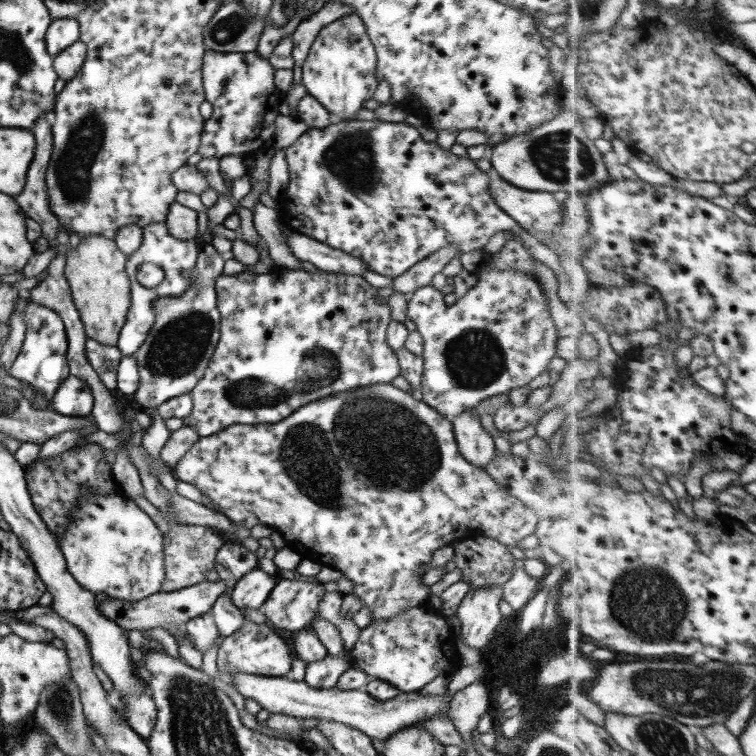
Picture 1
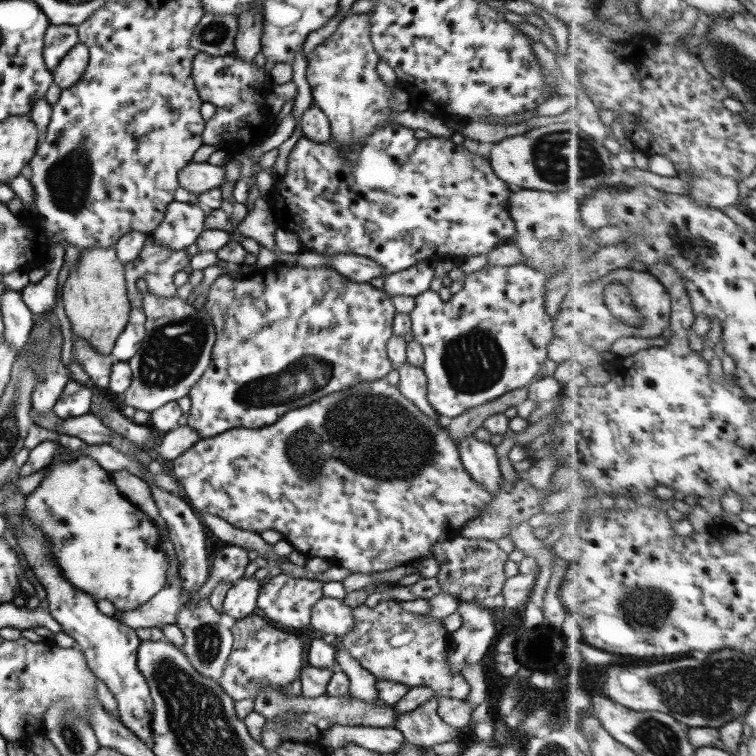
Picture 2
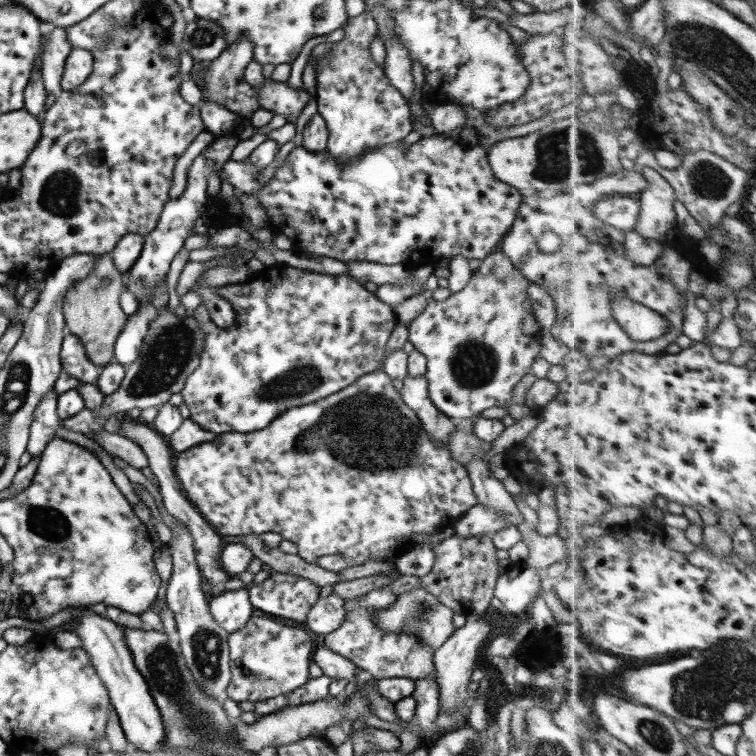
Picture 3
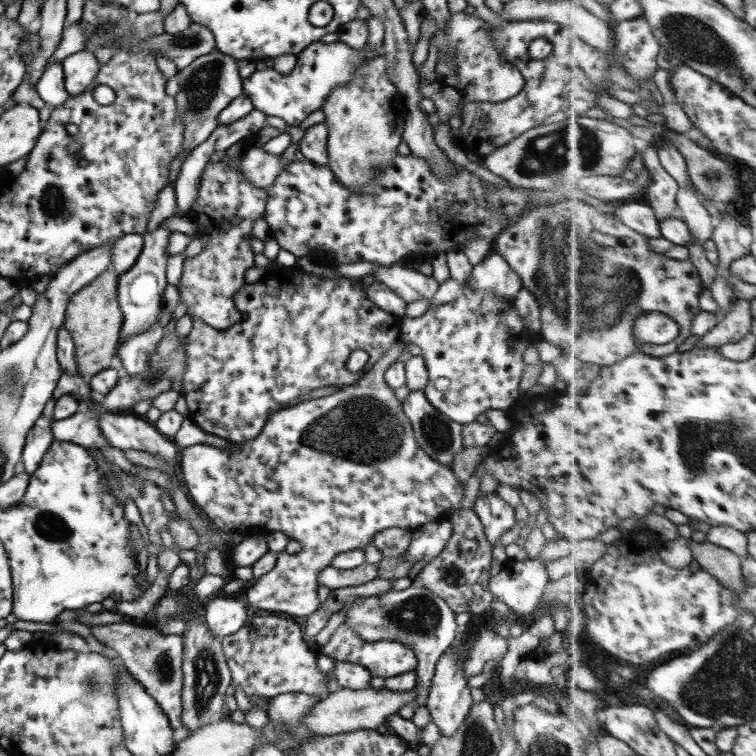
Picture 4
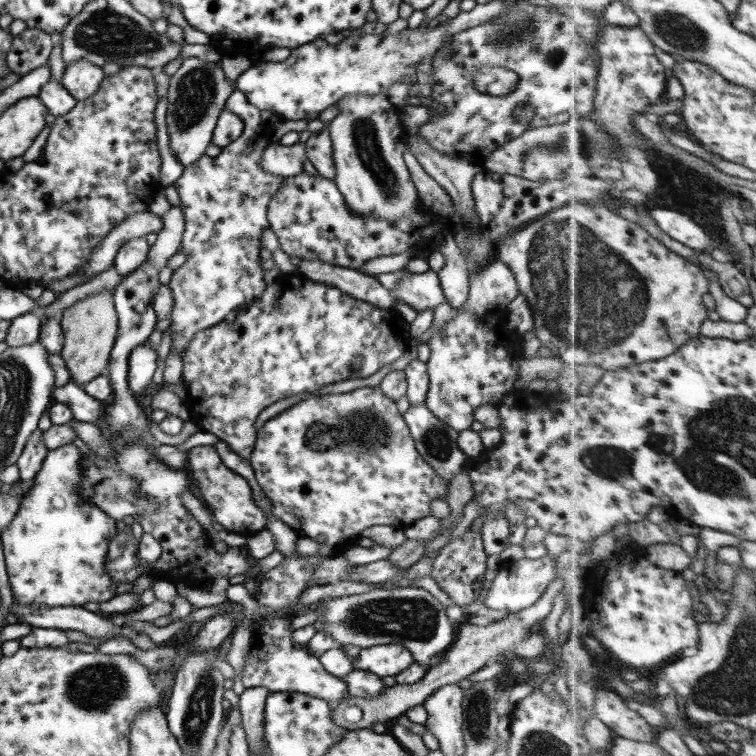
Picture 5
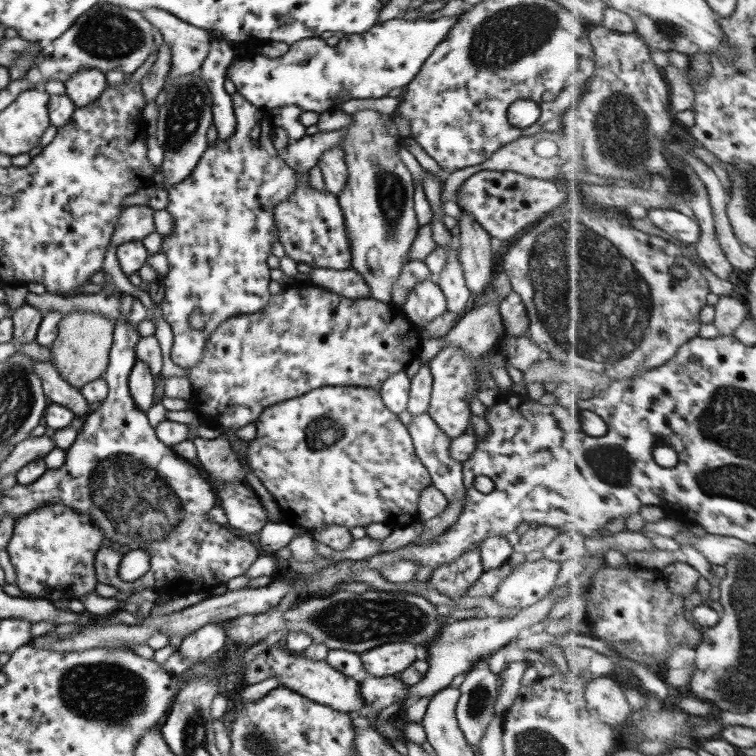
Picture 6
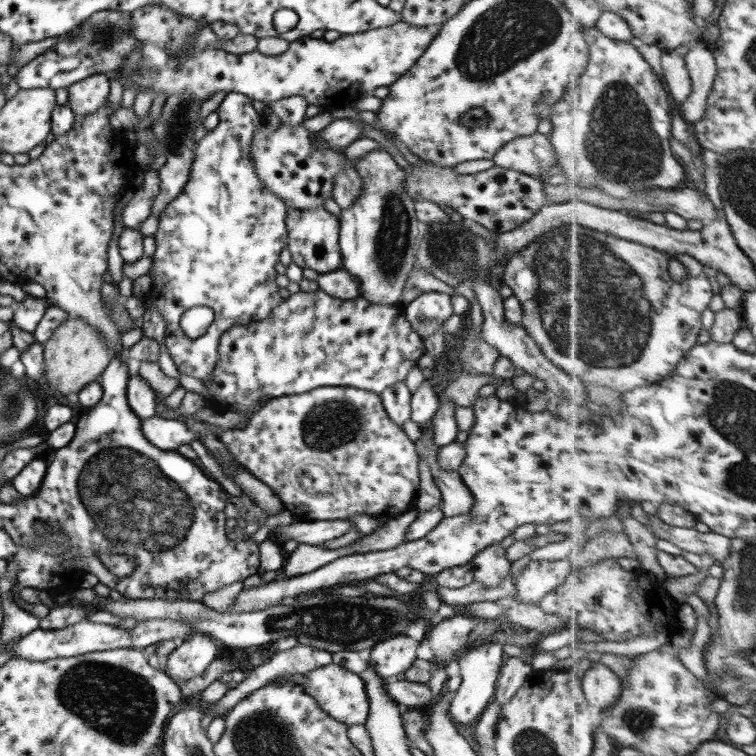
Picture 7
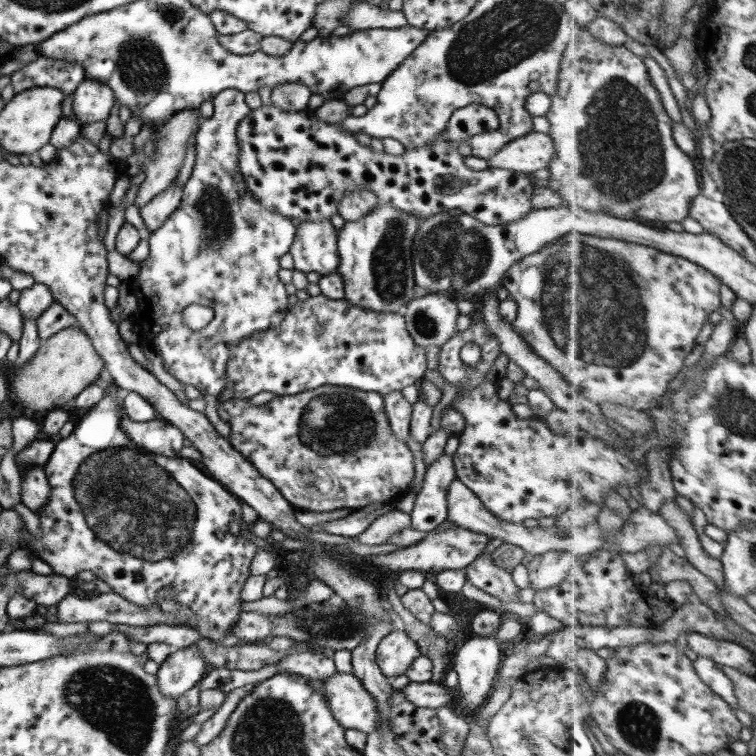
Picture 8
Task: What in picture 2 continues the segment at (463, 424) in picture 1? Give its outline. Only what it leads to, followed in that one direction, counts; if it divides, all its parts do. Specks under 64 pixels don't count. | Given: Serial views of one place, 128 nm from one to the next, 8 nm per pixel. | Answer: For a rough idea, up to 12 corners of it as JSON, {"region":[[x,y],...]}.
{"region":[[471,434],[457,447],[472,480],[495,495],[503,486],[495,442]]}

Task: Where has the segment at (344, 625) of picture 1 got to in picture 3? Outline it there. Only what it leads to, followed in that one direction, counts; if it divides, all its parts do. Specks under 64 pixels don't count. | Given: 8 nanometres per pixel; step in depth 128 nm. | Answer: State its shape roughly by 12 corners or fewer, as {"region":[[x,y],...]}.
{"region":[[319,598],[305,623],[326,635],[340,628],[346,601]]}

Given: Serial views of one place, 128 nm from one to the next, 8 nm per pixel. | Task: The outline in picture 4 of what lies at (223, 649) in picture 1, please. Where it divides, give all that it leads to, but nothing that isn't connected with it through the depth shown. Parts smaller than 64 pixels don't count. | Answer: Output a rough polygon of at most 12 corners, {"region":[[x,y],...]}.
{"region":[[251,615],[222,639],[247,696],[326,696],[300,626]]}

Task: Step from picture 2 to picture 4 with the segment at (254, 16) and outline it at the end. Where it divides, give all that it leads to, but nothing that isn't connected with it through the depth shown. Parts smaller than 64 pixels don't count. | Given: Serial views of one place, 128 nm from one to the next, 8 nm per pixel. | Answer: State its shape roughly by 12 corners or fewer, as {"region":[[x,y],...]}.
{"region":[[216,53],[179,69],[182,149],[218,127],[244,95],[233,56]]}

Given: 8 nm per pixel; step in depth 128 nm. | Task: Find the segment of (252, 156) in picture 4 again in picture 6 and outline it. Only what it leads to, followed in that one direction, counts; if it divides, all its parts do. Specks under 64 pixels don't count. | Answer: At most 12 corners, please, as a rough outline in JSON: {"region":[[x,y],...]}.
{"region":[[344,130],[289,142],[284,162],[296,173],[317,166],[322,153],[340,147]]}

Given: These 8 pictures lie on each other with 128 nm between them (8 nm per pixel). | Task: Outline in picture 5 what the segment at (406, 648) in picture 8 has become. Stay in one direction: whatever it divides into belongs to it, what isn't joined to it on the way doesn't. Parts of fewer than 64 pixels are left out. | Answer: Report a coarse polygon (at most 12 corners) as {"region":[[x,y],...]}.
{"region":[[400,644],[338,646],[358,670],[396,676],[415,662]]}

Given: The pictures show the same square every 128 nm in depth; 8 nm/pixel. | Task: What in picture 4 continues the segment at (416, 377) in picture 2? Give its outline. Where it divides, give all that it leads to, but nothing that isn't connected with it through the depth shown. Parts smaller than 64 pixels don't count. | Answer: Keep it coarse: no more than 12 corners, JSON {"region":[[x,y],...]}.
{"region":[[423,390],[402,406],[418,446],[450,465],[463,425],[436,410]]}

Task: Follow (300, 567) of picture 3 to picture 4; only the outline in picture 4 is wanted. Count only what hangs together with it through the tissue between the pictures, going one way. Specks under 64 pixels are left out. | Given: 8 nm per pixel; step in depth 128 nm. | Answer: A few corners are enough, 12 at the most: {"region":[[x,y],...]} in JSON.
{"region":[[377,564],[320,570],[317,584],[332,590],[366,584],[378,577]]}

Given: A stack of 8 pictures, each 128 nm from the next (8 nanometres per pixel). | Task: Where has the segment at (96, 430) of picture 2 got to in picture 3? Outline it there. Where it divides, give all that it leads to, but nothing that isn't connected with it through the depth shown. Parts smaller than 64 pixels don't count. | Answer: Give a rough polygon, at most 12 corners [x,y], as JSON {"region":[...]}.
{"region":[[118,433],[88,438],[134,468],[150,466],[142,448]]}

